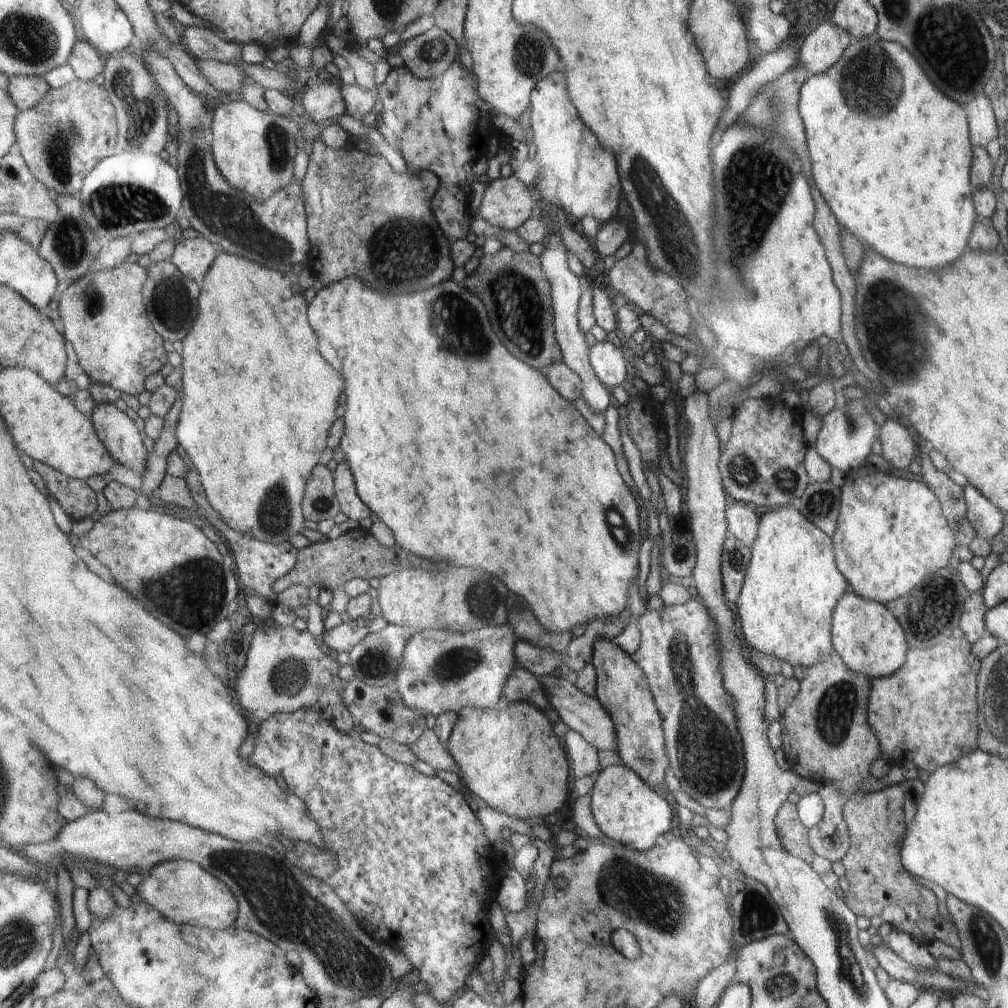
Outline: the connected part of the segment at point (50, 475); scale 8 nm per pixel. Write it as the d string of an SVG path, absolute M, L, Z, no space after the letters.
M36 462L36 468L42 472L48 486L52 486L52 494L62 502L62 506L68 510L68 514L72 514L74 520L82 520L86 516L90 518L98 510L97 493L90 488L88 482L69 478L42 462Z

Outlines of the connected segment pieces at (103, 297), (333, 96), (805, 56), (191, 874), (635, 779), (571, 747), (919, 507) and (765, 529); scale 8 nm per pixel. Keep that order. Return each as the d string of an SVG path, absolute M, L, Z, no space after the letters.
M126 262L123 266L98 272L89 272L83 279L72 283L63 292L59 311L65 324L65 337L72 343L86 372L100 384L134 397L146 391L146 380L161 372L168 363L169 343L165 341L150 320L144 298L144 284L148 280L148 269L140 264Z
M334 81L315 84L304 90L297 98L297 105L298 110L314 123L337 118L348 112L341 85Z
M822 20L817 26L812 26L810 34L801 40L799 52L799 60L806 70L807 79L830 70L842 58L851 42L848 30L832 24L830 20Z
M172 860L160 863L151 872L144 874L138 890L145 902L152 904L177 924L226 930L237 925L240 918L240 904L230 886L193 861Z
M627 765L608 766L595 780L591 794L591 812L596 825L603 834L616 842L634 846L636 850L648 850L654 846L656 838L662 836L672 824L672 810L666 800L662 800L656 790Z
M572 730L565 736L568 756L572 756L572 770L576 772L576 776L580 778L586 774L588 776L594 774L599 767L597 749Z
M929 446L917 450L917 459L922 465L923 482L885 474L870 463L858 470L844 473L840 518L834 534L836 560L840 560L840 568L844 568L844 576L848 576L848 584L852 584L852 592L856 592L862 598L876 602L890 602L904 596L924 576L938 573L940 568L948 566L948 560L954 550L952 530L956 532L956 536L962 536L958 531L958 523L959 520L967 518L963 488L955 484L946 473L934 467L932 460L928 458L928 448Z
M792 506L769 511L758 520L752 572L738 604L744 638L749 647L806 670L832 654L830 622L846 588L846 578L834 562L832 540L824 532Z

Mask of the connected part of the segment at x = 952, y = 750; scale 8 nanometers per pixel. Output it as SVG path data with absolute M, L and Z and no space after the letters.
M951 635L926 650L912 648L912 652L908 652L908 664L904 664L904 672L896 672L896 676L888 676L884 680L874 680L867 722L879 738L882 756L898 766L909 760L919 770L934 772L936 768L954 764L962 756L974 752L979 722L979 718L976 718L976 676L979 676L981 667L982 660L975 656L971 642L965 637L954 638Z

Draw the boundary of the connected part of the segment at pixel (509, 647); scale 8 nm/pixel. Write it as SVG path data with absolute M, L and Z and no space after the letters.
M509 624L478 628L462 634L446 629L413 630L404 648L393 687L400 694L403 704L422 712L424 717L429 714L438 717L449 711L457 714L466 706L490 710L498 704L512 667L517 664L514 656L516 641Z

